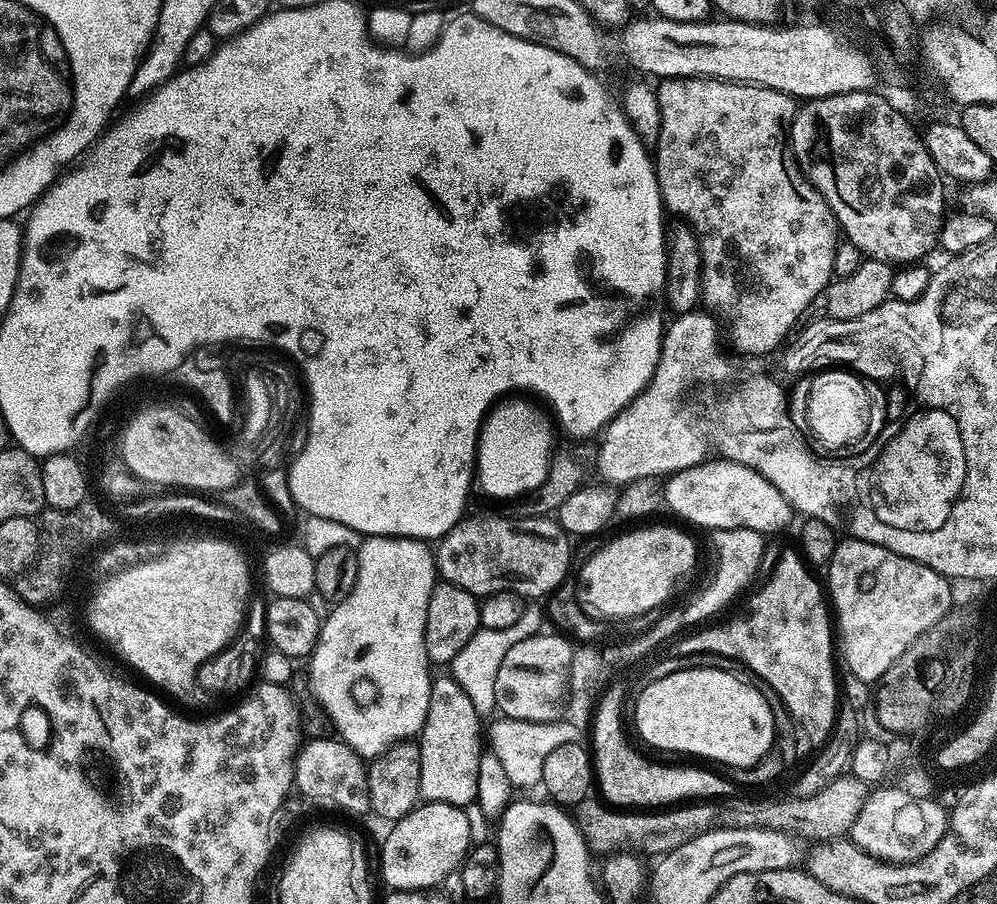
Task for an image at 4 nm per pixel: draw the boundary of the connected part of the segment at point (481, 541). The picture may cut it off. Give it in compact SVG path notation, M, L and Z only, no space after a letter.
M508 514L468 519L461 519L435 545L436 571L443 583L458 586L477 598L493 596L495 592L516 592L525 598L544 598L569 579L568 563L572 560L572 548L568 545L570 537L555 519L542 516L513 518Z

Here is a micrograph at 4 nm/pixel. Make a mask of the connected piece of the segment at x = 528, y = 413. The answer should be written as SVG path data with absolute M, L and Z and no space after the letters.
M514 396L499 401L480 425L474 465L476 484L486 495L498 500L511 501L535 493L548 476L554 426L546 414L545 417L536 405L526 400Z

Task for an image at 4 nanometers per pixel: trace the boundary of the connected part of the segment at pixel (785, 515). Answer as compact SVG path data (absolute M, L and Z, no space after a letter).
M708 458L698 466L690 466L681 472L673 472L671 476L663 481L664 485L664 504L676 516L681 516L684 520L689 520L692 524L697 524L700 528L707 530L734 530L735 528L749 528L755 532L771 534L779 528L784 528L794 517L794 509L788 505L786 498L778 494L777 488L762 474L758 474L746 464L738 462Z

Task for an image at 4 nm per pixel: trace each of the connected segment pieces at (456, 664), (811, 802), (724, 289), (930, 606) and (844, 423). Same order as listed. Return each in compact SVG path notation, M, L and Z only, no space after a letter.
M529 603L522 610L522 618L518 618L518 622L514 622L514 626L506 626L506 630L486 630L481 627L474 634L474 638L470 638L470 642L466 642L466 646L462 646L462 650L458 650L458 654L452 659L450 674L466 690L470 702L474 702L474 710L482 718L488 718L491 712L493 715L497 711L495 683L503 658L515 643L522 642L523 639L539 633L542 628L540 623L545 623L545 613L542 611L541 605L539 608L536 604L539 603Z
M845 774L818 790L818 794L801 800L764 800L761 804L750 805L749 808L740 808L733 814L731 823L738 828L774 828L779 832L797 834L802 838L810 836L818 840L816 842L838 840L851 833L852 822L858 816L862 802L866 802L869 791L869 785L850 774Z
M670 76L661 79L655 85L658 94L658 106L662 114L662 126L658 142L654 146L656 177L660 187L660 196L665 209L673 217L685 220L696 231L700 240L702 258L702 298L717 301L734 315L736 326L731 330L739 337L739 343L749 357L764 356L772 352L784 340L784 335L800 320L800 315L811 309L814 298L828 287L833 279L833 262L836 247L834 236L838 234L836 219L820 196L820 192L806 179L795 159L790 155L790 144L786 139L786 122L791 121L797 107L797 101L785 92L763 88L757 84L737 84L734 80L711 80L708 76Z
M841 539L826 572L826 588L838 625L839 651L844 651L847 671L867 682L880 681L914 640L930 630L952 606L949 577L874 542Z
M826 354L818 356L824 362L824 376L816 378L812 384L810 382L798 382L798 386L793 386L794 395L794 418L796 422L808 432L810 444L814 444L814 440L822 440L824 448L834 448L834 452L854 452L858 448L862 448L868 440L870 440L870 432L866 432L868 428L868 390L876 390L880 388L884 382L876 376L864 378L864 370L856 370L854 362L828 362Z

